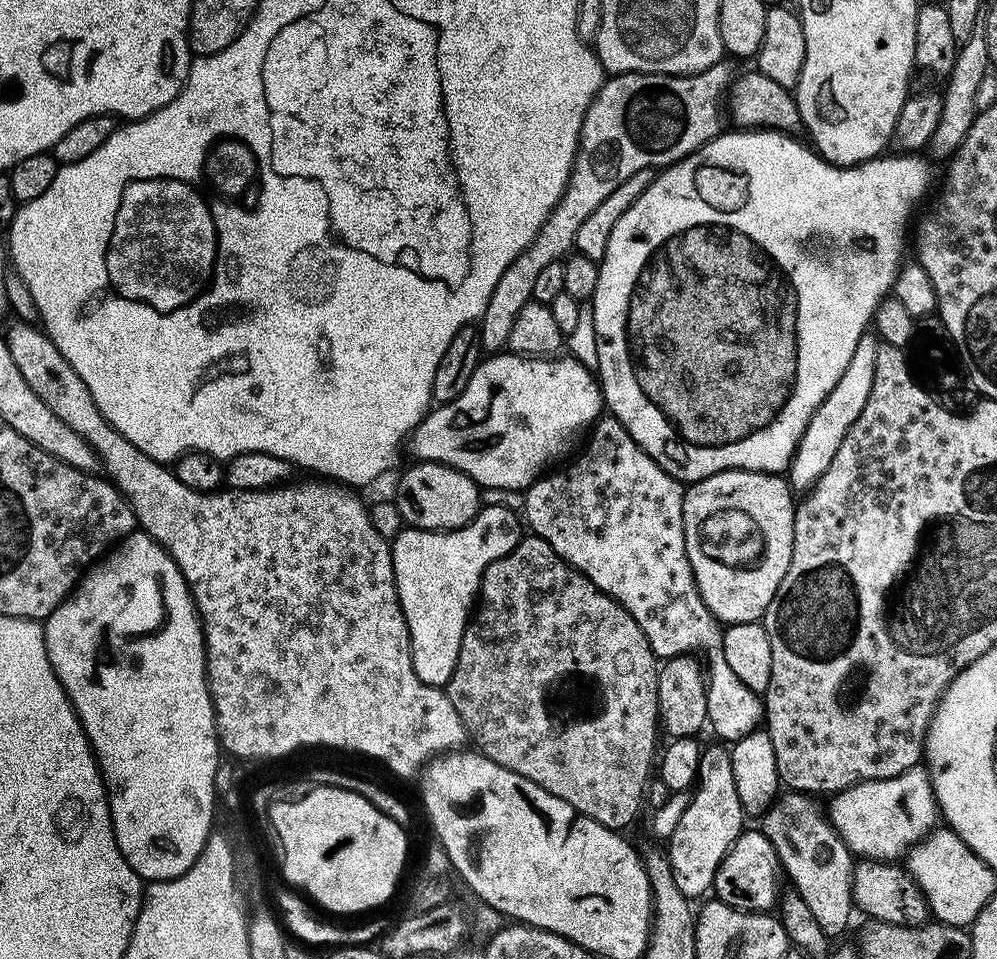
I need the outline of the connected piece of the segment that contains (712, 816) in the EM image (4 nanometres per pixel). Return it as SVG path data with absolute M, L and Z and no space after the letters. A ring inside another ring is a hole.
M716 742L709 752L707 749L703 753L698 787L691 793L686 812L682 814L666 846L676 887L689 900L696 900L700 895L703 897L704 892L713 887L722 858L741 832L745 831L744 820L746 813L734 786L729 749L723 743Z

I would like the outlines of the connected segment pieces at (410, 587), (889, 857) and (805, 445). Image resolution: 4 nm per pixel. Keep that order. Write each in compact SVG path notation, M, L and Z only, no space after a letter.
M492 504L489 508L487 505L481 507L469 524L463 524L460 528L447 532L428 532L425 528L405 526L390 542L400 609L406 618L412 643L414 674L418 674L422 682L435 688L444 688L450 682L450 674L454 674L454 666L458 662L462 634L473 615L486 566L510 554L510 550L514 550L522 539L522 520L517 513L516 516L504 504Z
M924 766L911 768L894 778L855 784L835 793L829 800L832 801L826 804L828 823L844 839L853 857L865 860L899 861L938 824L932 778Z
M869 330L860 335L858 346L834 390L818 406L818 410L810 418L806 430L796 447L790 465L790 483L793 489L807 490L815 484L816 479L830 466L830 458L838 454L838 446L842 446L842 438L846 438L846 430L854 426L858 414L862 414L862 406L866 406L866 398L870 398L870 386L874 386L874 362L878 362L878 350L881 341L875 331Z

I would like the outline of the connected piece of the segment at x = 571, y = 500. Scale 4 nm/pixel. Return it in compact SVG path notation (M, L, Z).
M611 414L601 415L600 419L592 425L587 440L588 445L585 446L584 453L569 468L564 468L561 472L549 471L547 474L541 475L540 479L536 480L533 484L529 484L523 493L523 496L525 496L522 516L526 521L527 527L528 524L532 527L529 528L531 535L545 540L571 568L577 568L582 575L590 578L590 582L594 582L594 586L598 586L598 590L602 590L608 596L615 598L632 615L634 622L638 622L638 626L642 626L642 634L646 634L646 638L652 647L652 652L657 658L671 658L673 656L686 656L699 653L706 661L710 728L713 728L721 736L717 737L724 742L735 742L746 738L747 735L757 731L761 727L764 705L761 697L748 689L743 684L742 679L738 678L730 666L727 665L726 654L723 653L725 629L722 627L720 621L716 619L716 615L708 609L706 602L702 602L702 594L698 594L696 579L694 578L692 567L686 554L686 538L684 537L684 527L682 526L682 502L684 501L685 485L673 478L666 470L662 470L662 466L658 466L658 462L654 462L654 458L650 458L650 454L646 454L642 450L642 446L638 446L638 442L634 442L634 438L630 438L626 426L622 426L622 422L618 422L615 416Z

